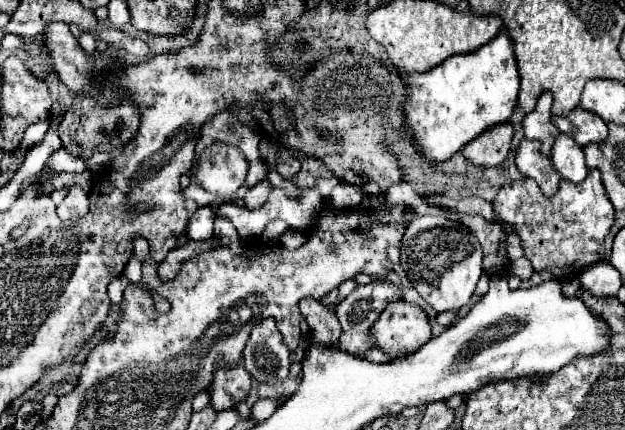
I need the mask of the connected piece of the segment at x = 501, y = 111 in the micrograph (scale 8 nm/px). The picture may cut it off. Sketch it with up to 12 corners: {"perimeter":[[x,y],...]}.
{"perimeter":[[504,29],[412,89],[406,123],[432,163],[508,121],[520,89]]}

